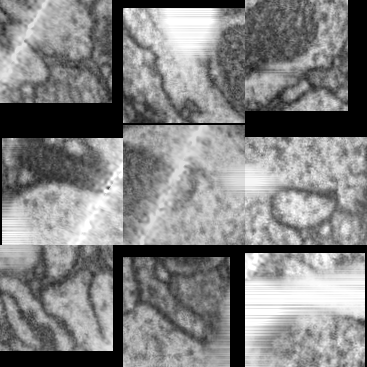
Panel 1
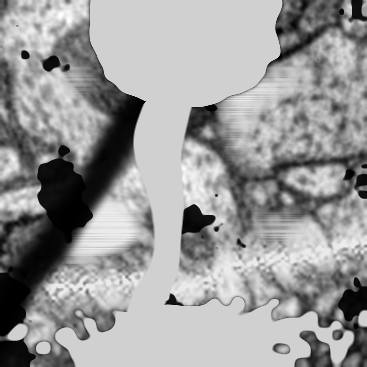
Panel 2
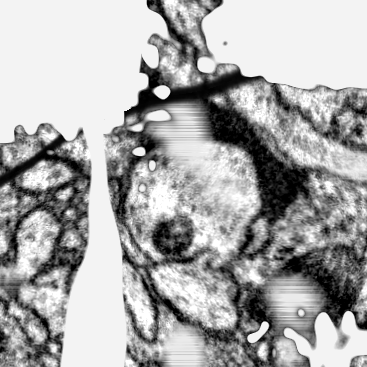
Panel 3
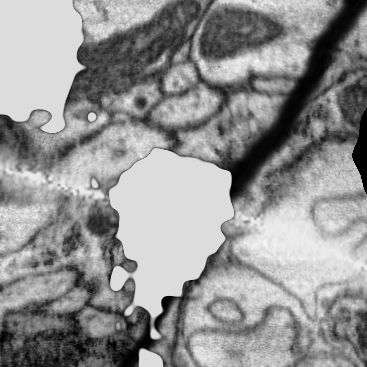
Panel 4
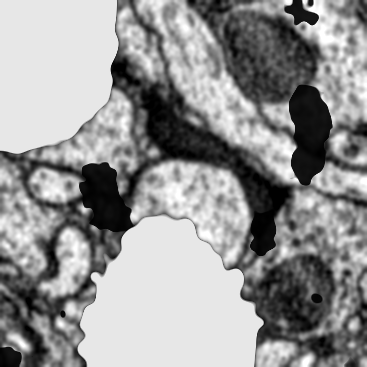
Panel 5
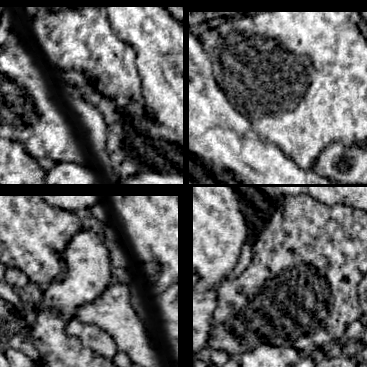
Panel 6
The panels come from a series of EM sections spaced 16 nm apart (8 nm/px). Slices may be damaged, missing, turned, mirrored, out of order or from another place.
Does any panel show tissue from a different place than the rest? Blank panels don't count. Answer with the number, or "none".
4

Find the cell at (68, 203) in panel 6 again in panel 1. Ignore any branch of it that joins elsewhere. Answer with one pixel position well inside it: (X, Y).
(300, 210)

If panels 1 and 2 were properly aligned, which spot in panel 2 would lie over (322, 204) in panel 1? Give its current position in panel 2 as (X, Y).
(291, 173)

